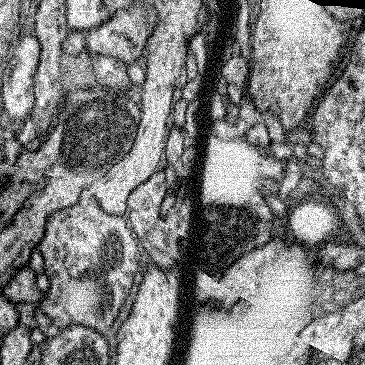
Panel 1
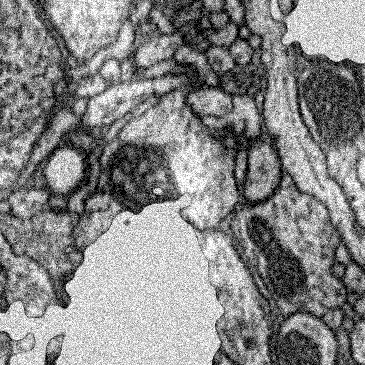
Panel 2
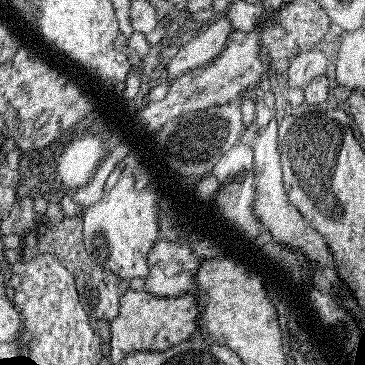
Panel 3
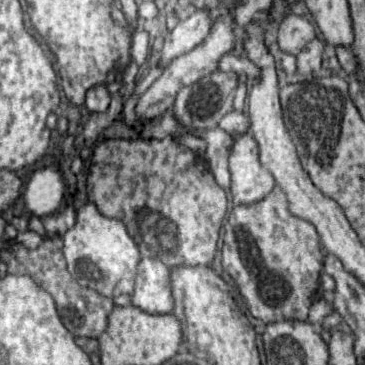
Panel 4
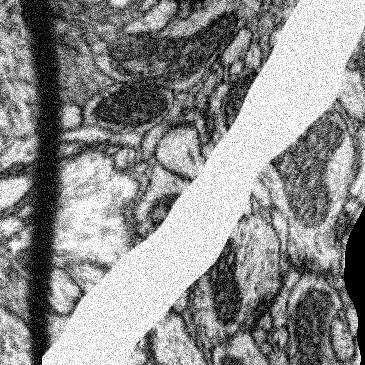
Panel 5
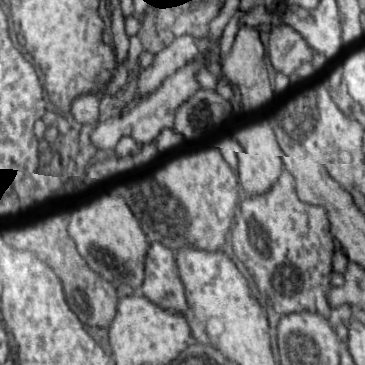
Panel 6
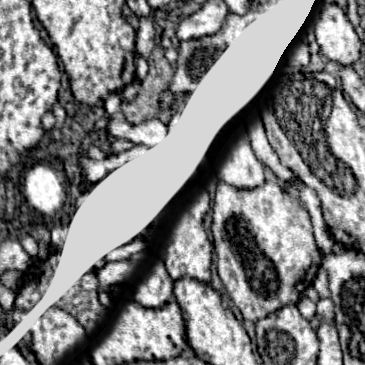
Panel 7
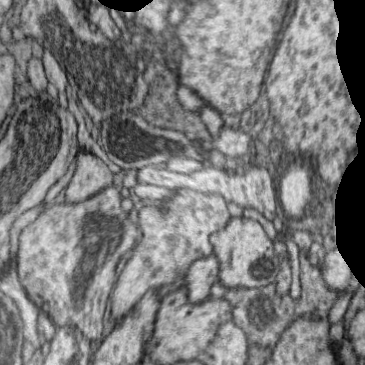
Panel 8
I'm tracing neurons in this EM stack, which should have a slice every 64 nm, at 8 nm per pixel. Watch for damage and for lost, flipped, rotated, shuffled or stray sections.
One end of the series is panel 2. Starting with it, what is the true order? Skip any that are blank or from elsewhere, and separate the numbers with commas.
2, 1, 6, 4, 3, 7, 5, 8

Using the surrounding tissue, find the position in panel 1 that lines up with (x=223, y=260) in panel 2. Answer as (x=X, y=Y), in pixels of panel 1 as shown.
(x=154, y=294)

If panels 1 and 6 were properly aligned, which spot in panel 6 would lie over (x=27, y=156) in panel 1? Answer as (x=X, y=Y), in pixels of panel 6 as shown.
(x=351, y=131)

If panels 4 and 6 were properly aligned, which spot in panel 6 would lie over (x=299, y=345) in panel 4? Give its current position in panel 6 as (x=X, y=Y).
(x=311, y=334)

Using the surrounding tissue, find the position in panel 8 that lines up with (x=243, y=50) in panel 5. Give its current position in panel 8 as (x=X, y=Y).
(x=46, y=70)

